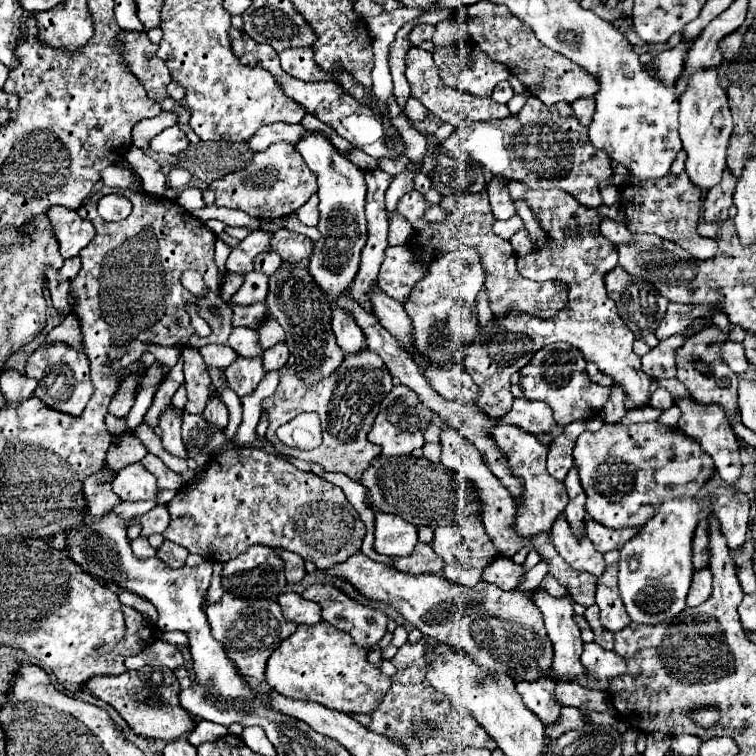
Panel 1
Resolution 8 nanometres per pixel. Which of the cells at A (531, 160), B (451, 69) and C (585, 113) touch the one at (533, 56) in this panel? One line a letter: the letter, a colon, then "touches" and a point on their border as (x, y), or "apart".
A: touches (547, 104)
B: touches (494, 59)
C: touches (581, 98)

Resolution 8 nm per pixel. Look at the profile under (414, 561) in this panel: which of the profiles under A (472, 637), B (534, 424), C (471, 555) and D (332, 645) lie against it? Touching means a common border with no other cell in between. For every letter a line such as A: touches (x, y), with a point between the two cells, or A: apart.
A: touches (412, 573)
B: apart
C: touches (438, 556)
D: apart

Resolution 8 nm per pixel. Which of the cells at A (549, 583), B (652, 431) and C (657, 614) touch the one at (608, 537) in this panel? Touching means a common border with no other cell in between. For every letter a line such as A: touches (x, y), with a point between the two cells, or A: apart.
A: apart
B: touches (609, 526)
C: touches (630, 539)

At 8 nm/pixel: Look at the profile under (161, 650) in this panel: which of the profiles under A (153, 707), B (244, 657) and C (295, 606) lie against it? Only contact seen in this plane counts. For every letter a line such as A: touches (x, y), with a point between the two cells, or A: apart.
A: touches (151, 668)
B: apart
C: apart

